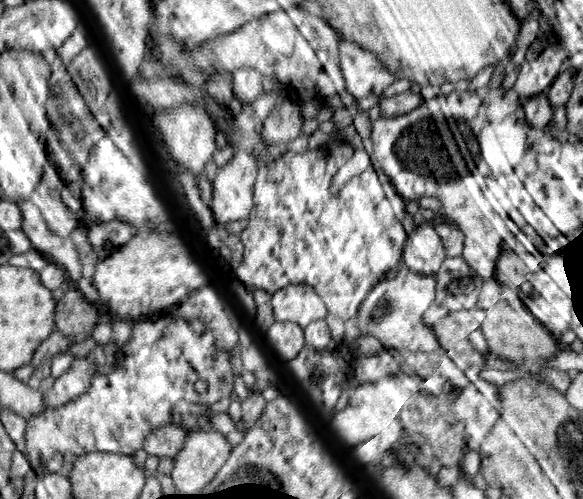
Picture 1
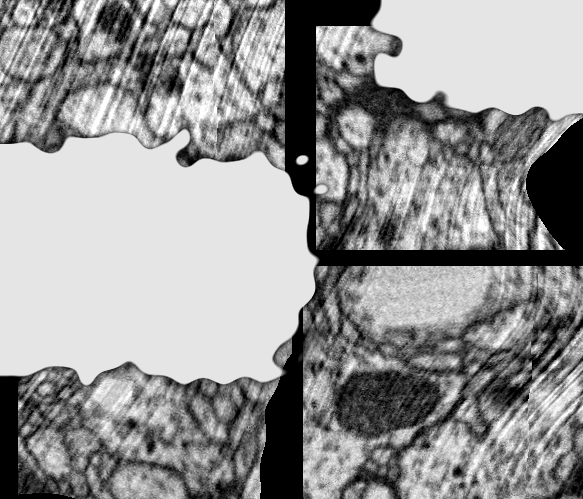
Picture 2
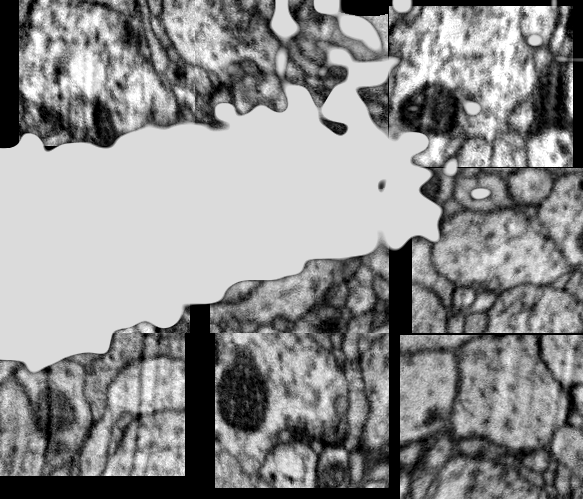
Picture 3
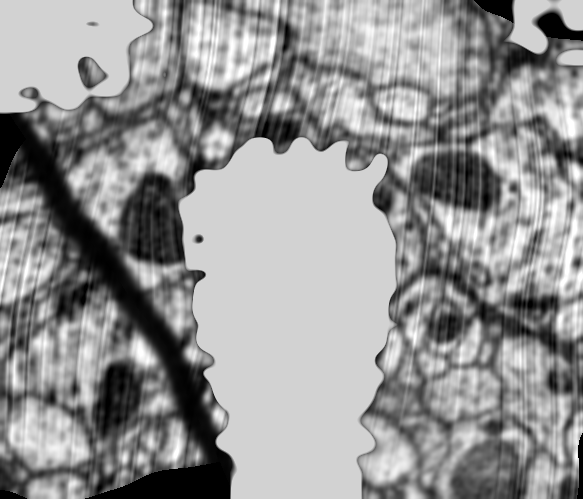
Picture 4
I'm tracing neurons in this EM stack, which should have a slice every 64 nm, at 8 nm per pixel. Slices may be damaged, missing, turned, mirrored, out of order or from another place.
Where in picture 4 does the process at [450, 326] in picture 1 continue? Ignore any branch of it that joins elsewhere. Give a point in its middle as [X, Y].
[464, 393]

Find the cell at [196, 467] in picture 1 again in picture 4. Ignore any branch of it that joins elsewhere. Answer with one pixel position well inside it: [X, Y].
[175, 436]

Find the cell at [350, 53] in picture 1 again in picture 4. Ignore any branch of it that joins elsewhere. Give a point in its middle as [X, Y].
[397, 104]

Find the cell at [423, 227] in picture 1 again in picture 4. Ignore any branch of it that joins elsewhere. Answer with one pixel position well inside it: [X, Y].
[415, 305]

